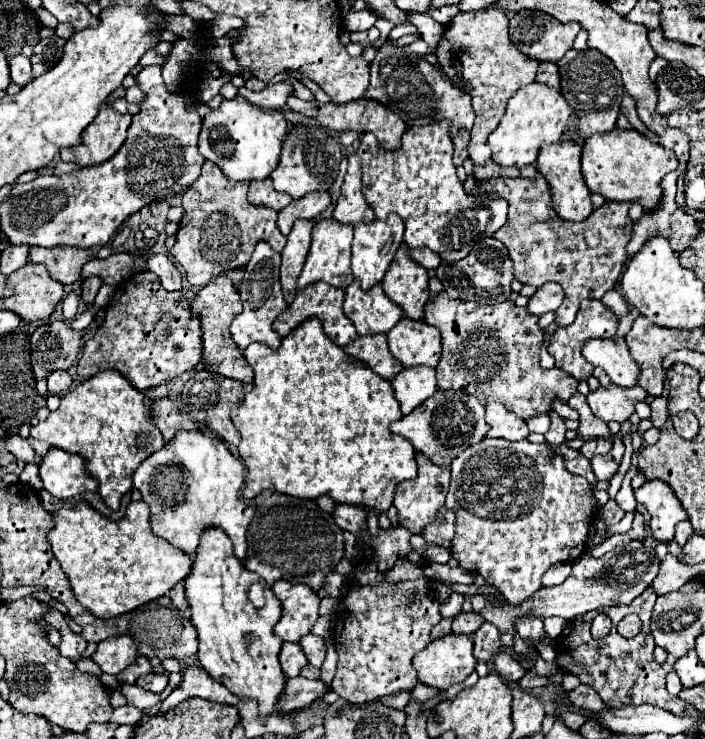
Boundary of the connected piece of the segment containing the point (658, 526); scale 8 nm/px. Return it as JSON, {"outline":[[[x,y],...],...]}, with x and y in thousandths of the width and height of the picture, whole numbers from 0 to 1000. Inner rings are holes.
{"outline":[[[919,650],[899,668],[902,677],[919,687],[925,725],[936,733],[953,731],[959,709],[976,704],[956,663],[939,650]]]}

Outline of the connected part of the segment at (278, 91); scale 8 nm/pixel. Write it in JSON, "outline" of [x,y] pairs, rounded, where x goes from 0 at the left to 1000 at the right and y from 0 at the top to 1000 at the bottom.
{"outline":[[[409,108],[383,114],[372,124],[357,124],[346,116],[338,119],[340,130],[346,130],[349,135],[355,135],[357,141],[363,141],[369,146],[400,146],[400,143],[406,143],[406,135],[409,135],[409,130],[414,130],[414,124],[417,124],[417,119]]]}

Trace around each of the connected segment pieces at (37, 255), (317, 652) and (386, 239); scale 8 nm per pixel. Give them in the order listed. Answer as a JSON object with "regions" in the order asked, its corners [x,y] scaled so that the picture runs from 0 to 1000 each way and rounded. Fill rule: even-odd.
{"regions":[[[[79,333],[79,336],[43,336],[43,355],[62,357],[71,373],[91,387],[105,384],[113,376],[113,365],[122,355],[133,349],[133,341],[125,336],[99,336],[99,333]]],[[[437,858],[437,861],[428,861],[423,866],[423,871],[428,874],[428,882],[434,885],[437,896],[445,899],[448,904],[457,901],[460,890],[462,890],[462,874],[460,874],[460,863],[454,861],[445,861],[445,858]]],[[[553,290],[548,300],[530,298],[525,303],[508,303],[502,306],[502,325],[499,325],[499,368],[502,376],[511,379],[516,392],[525,392],[528,387],[539,384],[548,365],[553,363],[562,338],[570,330],[570,317],[573,317],[573,300],[567,292]]]]}

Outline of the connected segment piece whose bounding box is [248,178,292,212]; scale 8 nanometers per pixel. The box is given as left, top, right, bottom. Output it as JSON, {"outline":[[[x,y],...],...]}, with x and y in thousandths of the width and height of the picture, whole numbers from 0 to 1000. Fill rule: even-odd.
{"outline":[[[374,241],[374,244],[357,244],[355,246],[355,260],[352,260],[352,273],[360,279],[383,279],[391,287],[397,287],[400,281],[406,281],[414,268],[409,263],[397,263],[386,254],[386,244]]]}

